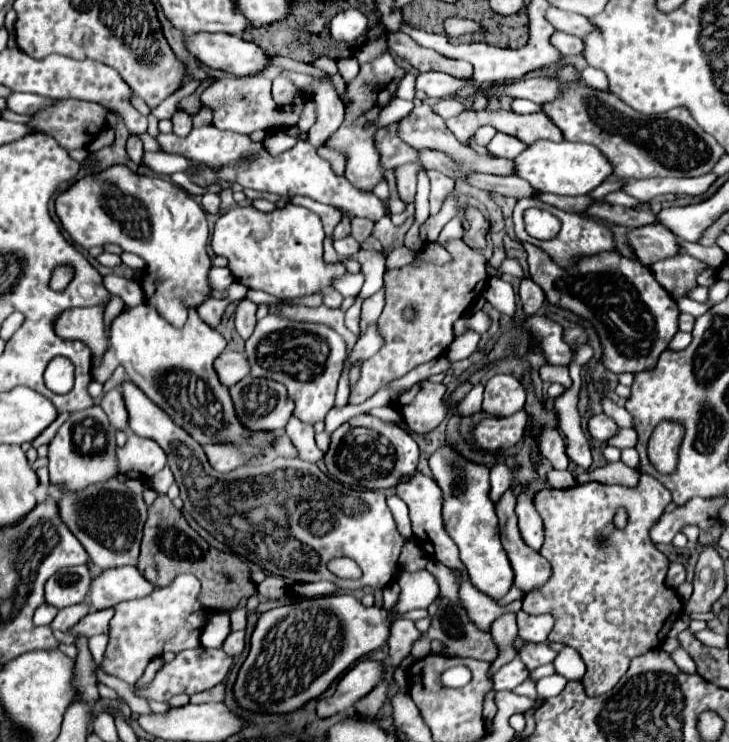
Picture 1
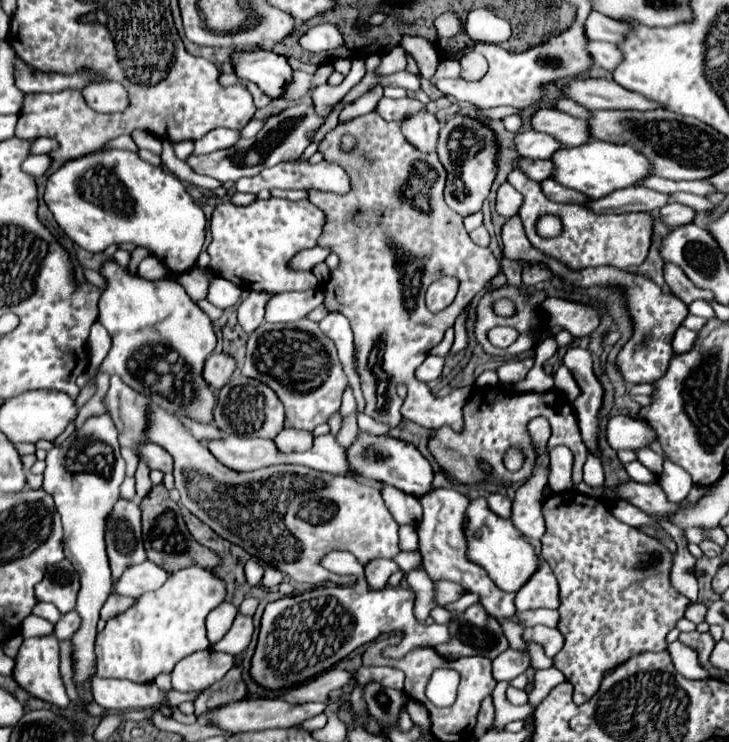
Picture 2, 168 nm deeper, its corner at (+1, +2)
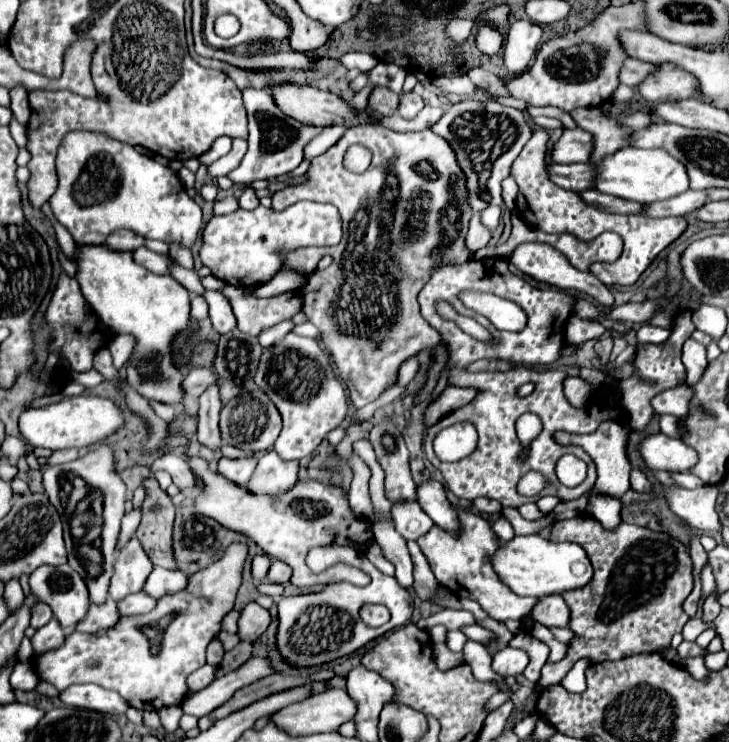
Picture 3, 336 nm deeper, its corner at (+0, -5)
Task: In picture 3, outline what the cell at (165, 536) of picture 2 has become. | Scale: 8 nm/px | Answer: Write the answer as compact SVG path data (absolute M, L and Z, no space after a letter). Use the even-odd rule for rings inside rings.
M154 477L144 481L144 489L146 499L142 505L142 521L138 525L136 537L156 567L178 569L172 549L174 503L170 495L160 489Z

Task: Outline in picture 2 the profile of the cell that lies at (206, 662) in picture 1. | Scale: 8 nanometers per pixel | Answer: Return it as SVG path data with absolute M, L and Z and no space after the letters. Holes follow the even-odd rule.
M203 650L181 660L171 672L173 688L179 692L205 690L233 668L233 658L223 652Z

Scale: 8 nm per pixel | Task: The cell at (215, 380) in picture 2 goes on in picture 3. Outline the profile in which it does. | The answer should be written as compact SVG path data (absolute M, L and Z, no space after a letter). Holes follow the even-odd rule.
M212 367L192 369L184 379L184 391L190 399L198 399L210 385L218 385L218 375Z

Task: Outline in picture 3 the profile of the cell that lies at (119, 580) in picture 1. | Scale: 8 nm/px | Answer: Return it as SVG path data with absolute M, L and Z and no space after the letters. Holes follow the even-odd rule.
M154 567L154 571L150 573L144 585L144 593L148 593L154 599L160 599L162 595L174 595L182 591L186 587L186 581L188 581L188 575L184 571L170 571L170 569Z

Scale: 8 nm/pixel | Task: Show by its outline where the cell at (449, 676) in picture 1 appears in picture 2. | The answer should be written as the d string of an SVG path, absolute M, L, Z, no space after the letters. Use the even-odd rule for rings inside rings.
M449 668L433 672L426 688L426 696L437 707L449 707L455 702L459 686L459 674Z

